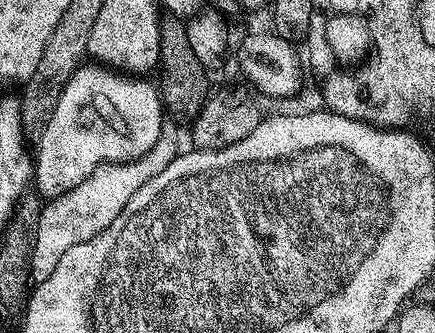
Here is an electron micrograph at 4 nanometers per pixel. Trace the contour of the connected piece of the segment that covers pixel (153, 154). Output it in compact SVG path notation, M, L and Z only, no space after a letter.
M170 123L163 124L162 133L159 134L155 143L142 157L136 158L135 161L120 161L117 163L103 163L96 167L72 191L68 191L59 197L49 198L42 206L40 215L40 231L36 231L34 240L34 254L30 260L30 272L35 282L48 279L52 271L56 271L56 263L60 263L60 258L66 252L76 247L76 243L88 243L100 231L104 231L124 211L128 199L148 183L160 171L172 163L172 159L177 157L180 152L178 141L173 137L174 129Z

